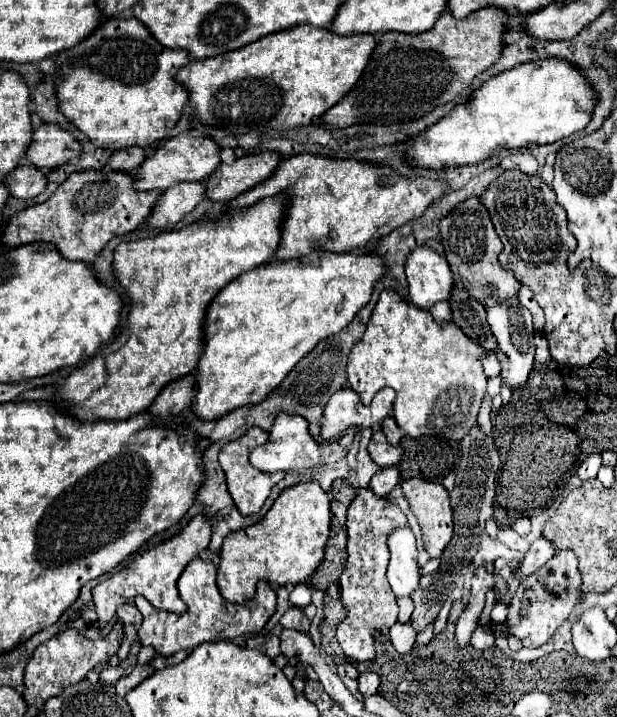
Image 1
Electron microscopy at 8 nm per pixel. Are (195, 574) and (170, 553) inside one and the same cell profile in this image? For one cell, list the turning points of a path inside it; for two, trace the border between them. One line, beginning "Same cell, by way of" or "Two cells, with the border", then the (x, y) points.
Two cells, with the border (137, 597), (144, 596), (159, 610), (166, 610), (172, 613), (186, 612), (188, 606), (179, 594), (178, 579), (186, 570), (189, 562), (201, 556)

